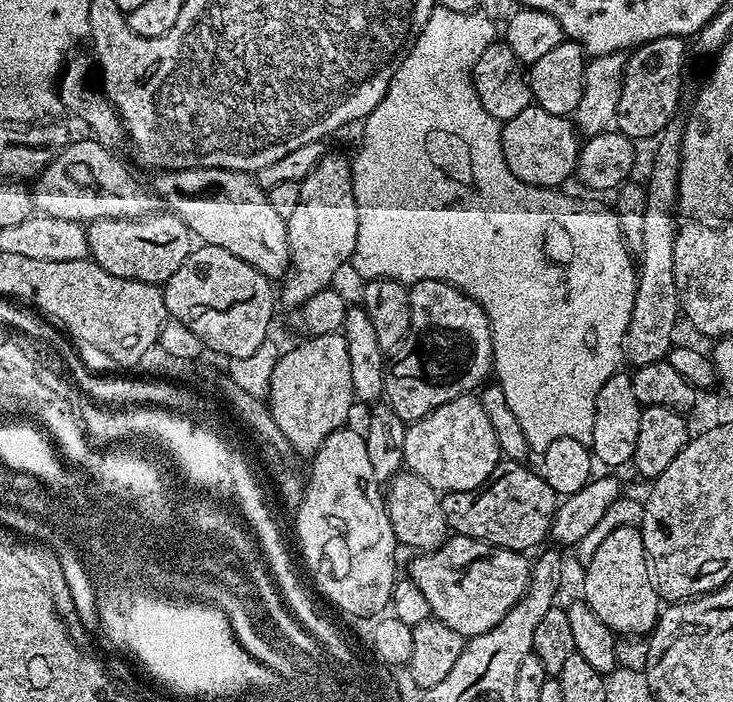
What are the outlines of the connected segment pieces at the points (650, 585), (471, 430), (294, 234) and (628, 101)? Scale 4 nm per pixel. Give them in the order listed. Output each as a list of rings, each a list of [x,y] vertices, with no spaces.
[[[620,524],[617,528],[612,528],[608,533],[603,533],[600,536],[600,545],[598,550],[594,550],[594,558],[587,561],[586,567],[588,568],[584,572],[584,596],[582,596],[583,603],[590,606],[590,610],[594,610],[594,614],[598,614],[598,618],[602,618],[602,622],[606,622],[606,626],[611,632],[615,632],[617,637],[620,638],[644,638],[651,633],[652,629],[656,627],[656,622],[660,618],[662,611],[662,597],[656,590],[656,582],[652,578],[652,569],[648,562],[648,556],[644,553],[644,543],[642,542],[642,534],[639,527],[633,526],[632,528],[628,524]]]
[[[472,394],[454,398],[422,419],[411,421],[404,433],[407,471],[430,482],[434,491],[441,494],[482,486],[502,459],[498,438],[494,438],[494,426],[490,426],[482,402]]]
[[[324,155],[305,180],[300,181],[300,197],[288,221],[291,271],[278,288],[278,300],[291,310],[299,309],[314,294],[333,283],[336,271],[347,265],[358,238],[358,206],[352,189],[352,165],[349,157]]]
[[[682,36],[654,38],[641,44],[628,56],[615,127],[629,140],[641,142],[659,137],[665,126],[677,115],[680,87],[684,84],[684,44],[686,40]]]

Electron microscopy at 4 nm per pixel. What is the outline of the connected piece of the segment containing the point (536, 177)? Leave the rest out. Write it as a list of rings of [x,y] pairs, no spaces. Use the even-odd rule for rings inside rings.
[[[533,102],[526,110],[522,110],[522,114],[503,121],[500,141],[506,166],[514,178],[535,188],[554,189],[559,189],[564,186],[560,184],[573,179],[582,140],[569,117],[550,114]]]

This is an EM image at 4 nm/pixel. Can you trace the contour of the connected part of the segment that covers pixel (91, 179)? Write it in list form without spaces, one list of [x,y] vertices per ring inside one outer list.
[[[95,138],[73,139],[35,177],[31,189],[35,207],[43,215],[67,220],[137,220],[150,216],[158,208],[158,197],[151,187],[139,184],[128,168],[112,156],[113,149]]]

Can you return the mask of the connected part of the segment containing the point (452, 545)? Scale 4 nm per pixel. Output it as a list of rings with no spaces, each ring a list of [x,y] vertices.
[[[449,535],[448,539],[431,552],[420,552],[412,560],[406,572],[407,579],[412,580],[430,602],[430,610],[435,619],[440,620],[450,630],[458,630],[458,634],[471,638],[478,634],[486,634],[486,630],[494,630],[506,614],[510,614],[513,606],[528,591],[530,579],[530,560],[523,552],[515,552],[509,548],[499,548],[496,544],[487,544],[485,540],[475,540],[469,536]]]

